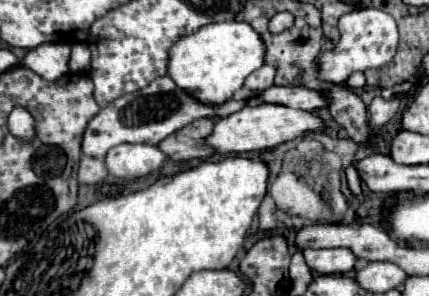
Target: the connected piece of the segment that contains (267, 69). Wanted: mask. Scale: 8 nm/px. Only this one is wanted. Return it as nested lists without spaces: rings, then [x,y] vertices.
[[[265,65],[257,69],[253,75],[249,75],[249,79],[245,81],[245,89],[247,91],[265,91],[273,85],[273,79],[275,79],[275,69],[271,65]]]

